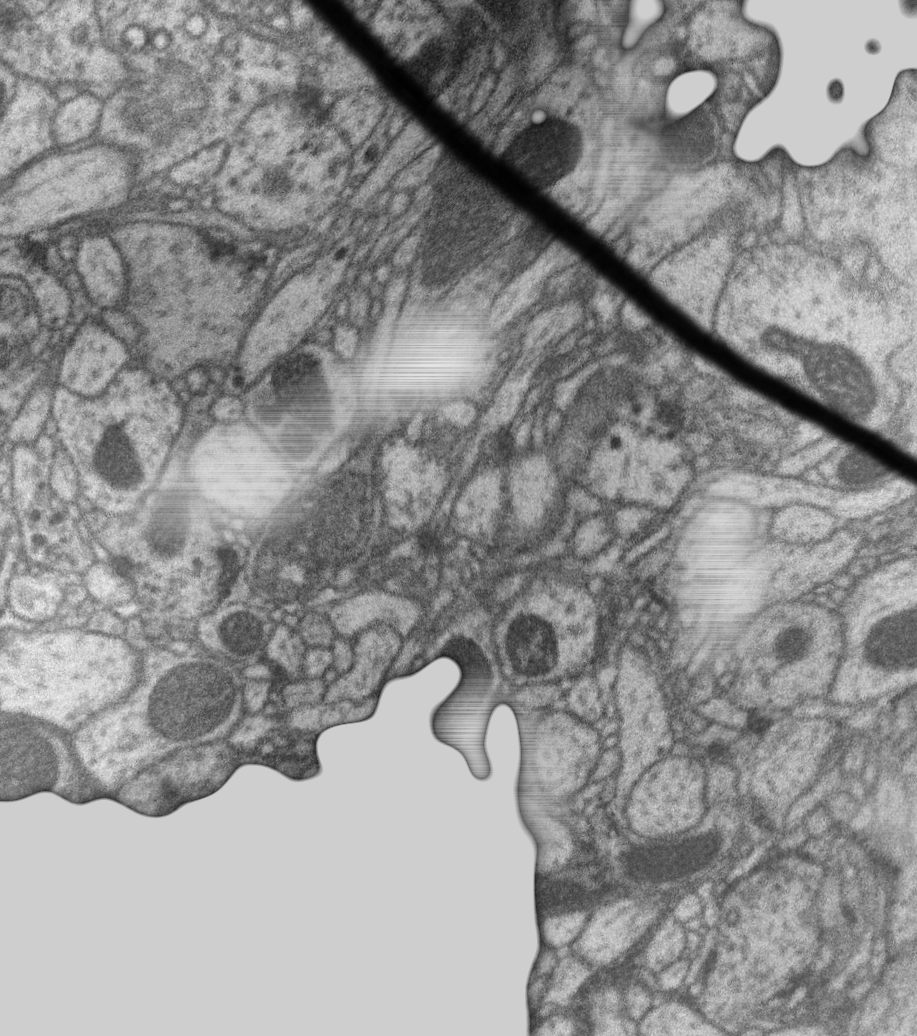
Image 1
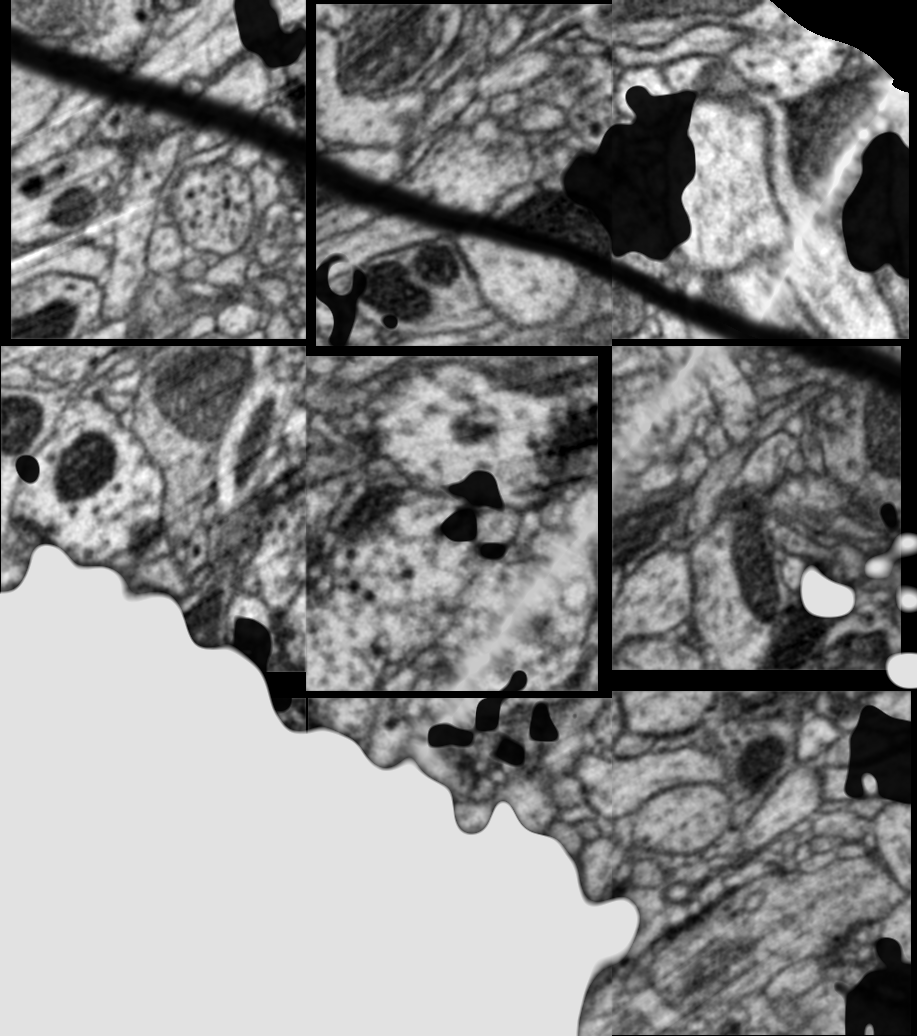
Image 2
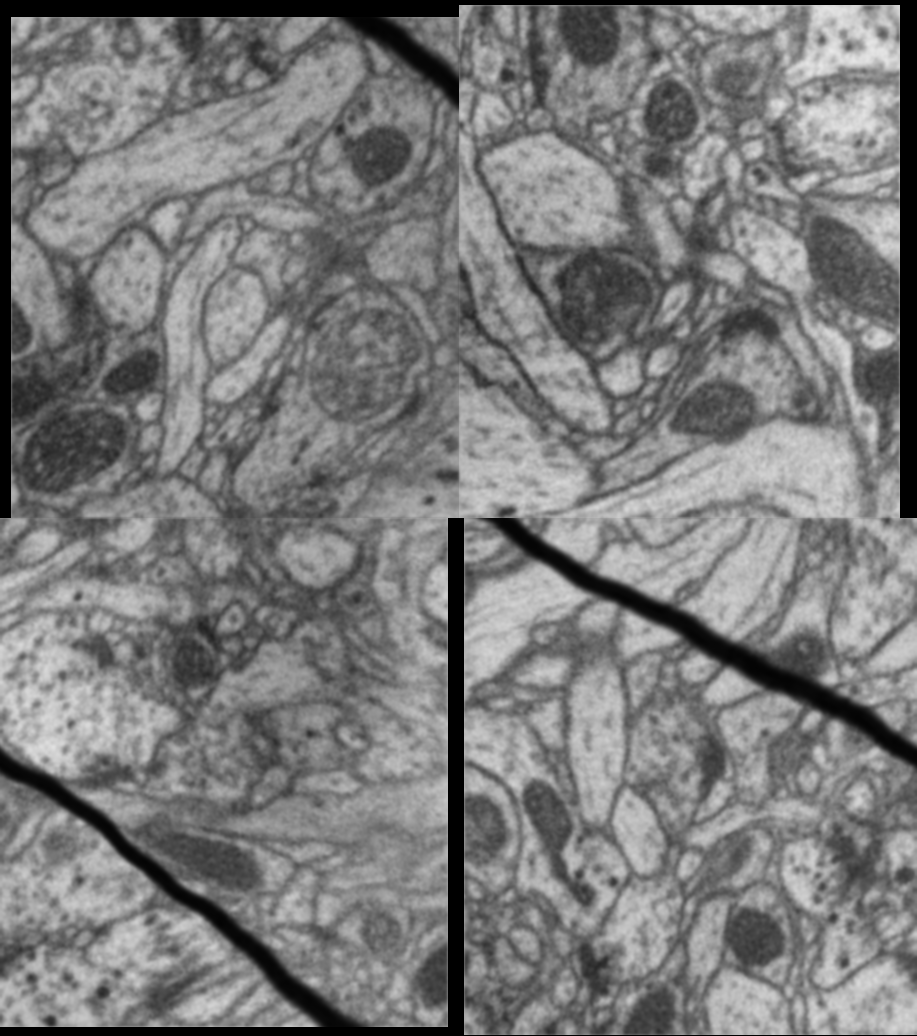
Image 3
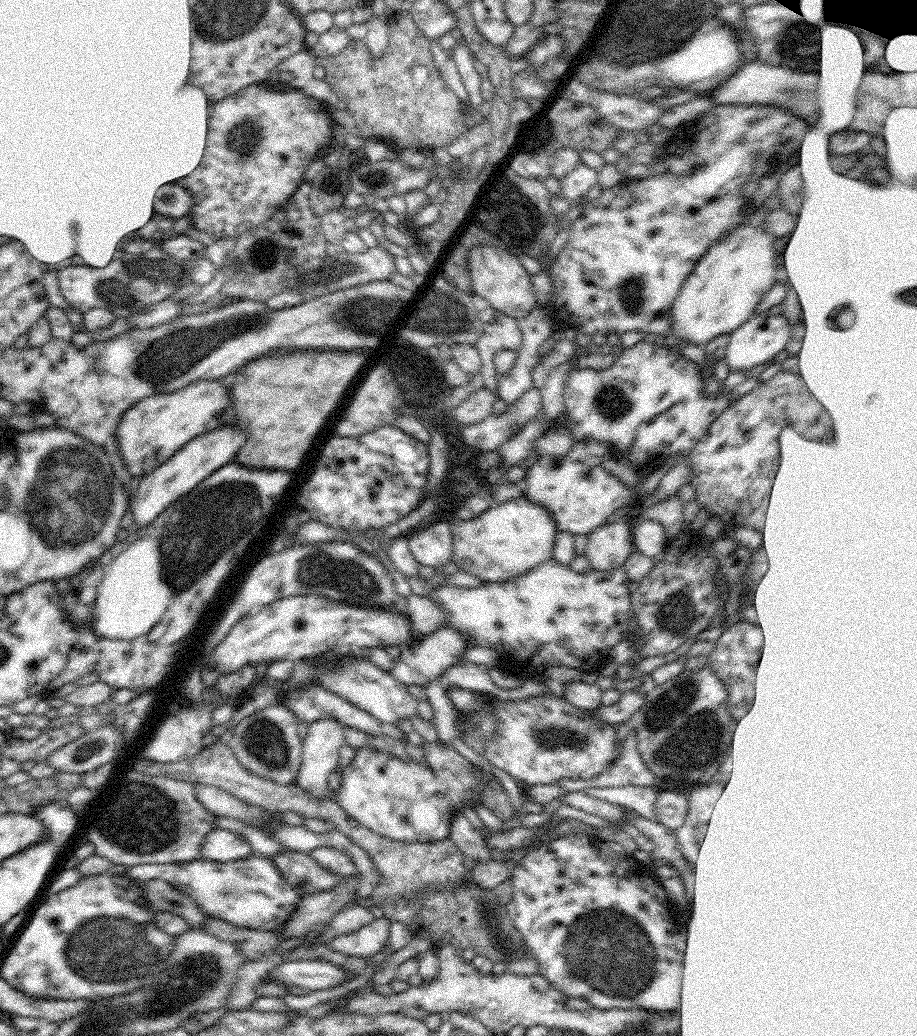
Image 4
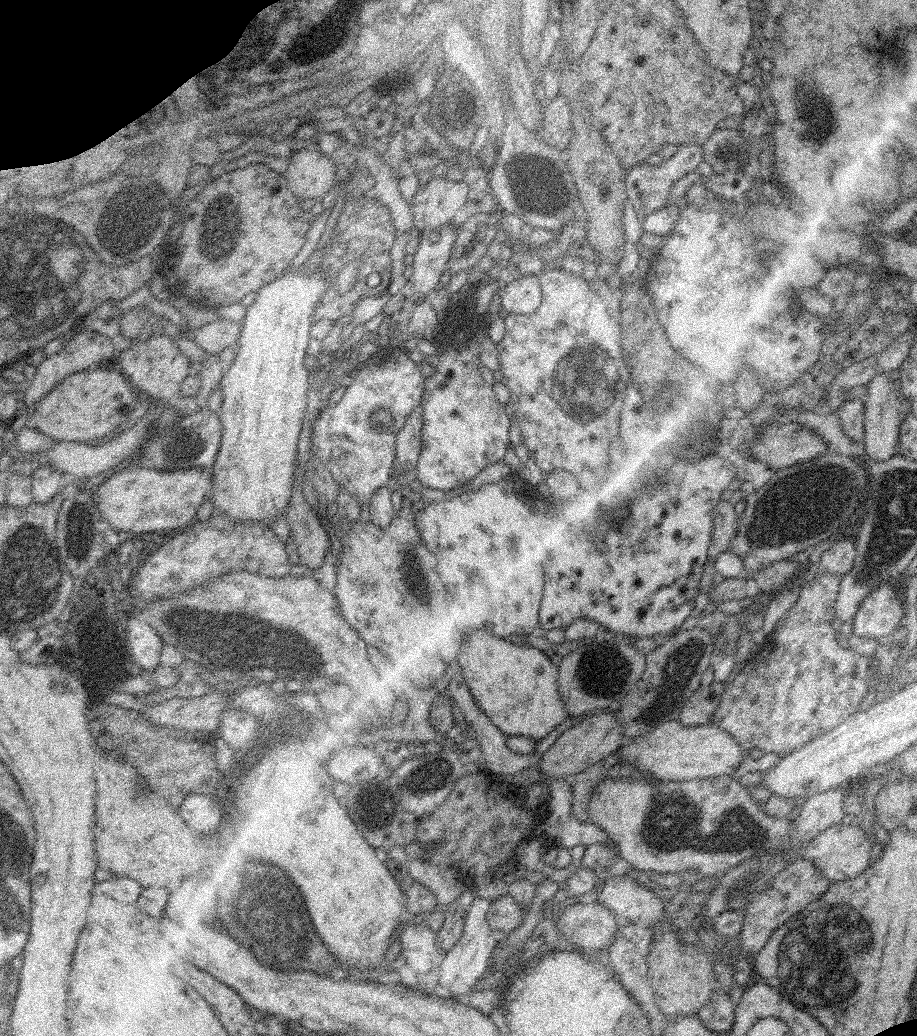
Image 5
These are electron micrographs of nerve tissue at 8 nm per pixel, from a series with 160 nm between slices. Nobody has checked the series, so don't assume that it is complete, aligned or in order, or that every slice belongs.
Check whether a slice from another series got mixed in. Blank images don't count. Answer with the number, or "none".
4

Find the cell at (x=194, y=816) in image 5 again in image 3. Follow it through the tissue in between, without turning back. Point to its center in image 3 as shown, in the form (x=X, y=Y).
(x=663, y=360)

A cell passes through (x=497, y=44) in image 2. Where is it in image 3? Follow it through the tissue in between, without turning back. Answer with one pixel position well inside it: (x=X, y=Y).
(x=529, y=945)

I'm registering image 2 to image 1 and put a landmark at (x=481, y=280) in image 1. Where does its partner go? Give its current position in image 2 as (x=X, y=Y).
(x=254, y=411)

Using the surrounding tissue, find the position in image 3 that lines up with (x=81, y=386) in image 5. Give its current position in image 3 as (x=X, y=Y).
(x=257, y=329)

